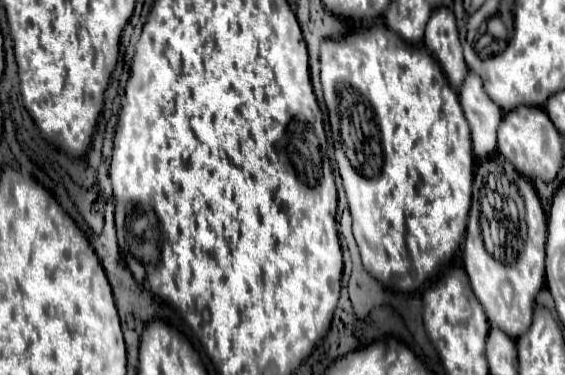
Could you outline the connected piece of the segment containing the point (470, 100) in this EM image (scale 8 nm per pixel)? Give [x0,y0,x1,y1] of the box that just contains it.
[459,72,503,160]

